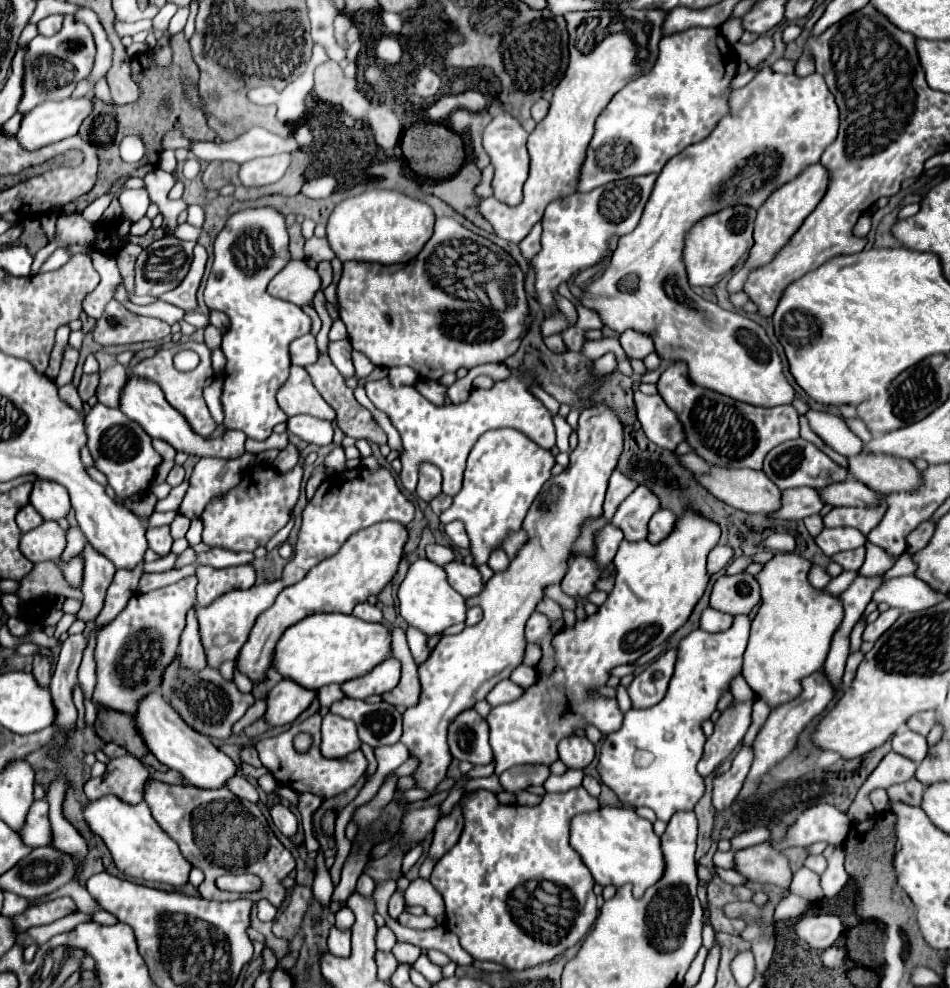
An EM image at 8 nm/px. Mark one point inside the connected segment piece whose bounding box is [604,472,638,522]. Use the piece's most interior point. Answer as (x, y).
(619, 487)

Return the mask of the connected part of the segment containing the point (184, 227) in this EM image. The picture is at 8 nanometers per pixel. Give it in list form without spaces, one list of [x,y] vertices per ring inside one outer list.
[[[188,223],[179,224],[174,232],[174,236],[181,240],[197,241],[201,233],[201,228],[196,228]]]

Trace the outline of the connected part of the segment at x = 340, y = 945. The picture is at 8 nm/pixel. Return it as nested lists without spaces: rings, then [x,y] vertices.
[[[332,926],[330,928],[330,934],[328,934],[328,950],[336,956],[350,956],[350,930],[342,930],[342,928],[336,928]]]

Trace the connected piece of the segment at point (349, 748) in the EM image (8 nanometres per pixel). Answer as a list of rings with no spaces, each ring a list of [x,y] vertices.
[[[326,714],[322,722],[322,754],[326,758],[344,758],[362,746],[358,728],[352,720]]]

